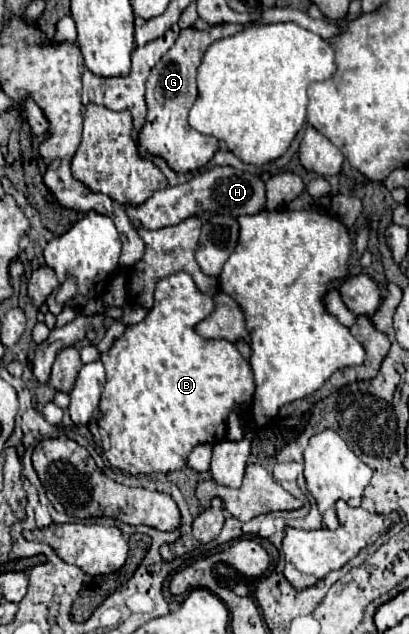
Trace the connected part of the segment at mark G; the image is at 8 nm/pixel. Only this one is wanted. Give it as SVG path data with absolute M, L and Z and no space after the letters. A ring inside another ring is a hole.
M214 25L206 31L198 29L182 29L174 47L156 63L152 75L146 83L146 105L148 115L146 123L138 133L138 151L142 157L158 155L162 157L172 171L184 175L202 169L218 151L218 139L202 135L198 131L190 131L188 127L188 111L196 101L196 71L202 63L206 49L222 39L242 31L242 25Z

